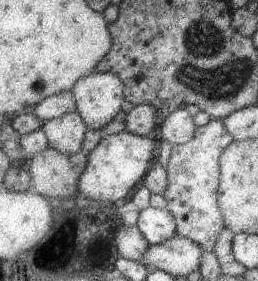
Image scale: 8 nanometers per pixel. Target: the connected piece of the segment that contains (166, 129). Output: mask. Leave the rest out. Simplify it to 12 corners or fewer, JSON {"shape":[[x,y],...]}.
{"shape":[[174,110],[158,128],[172,146],[190,142],[198,126],[194,116]]}

